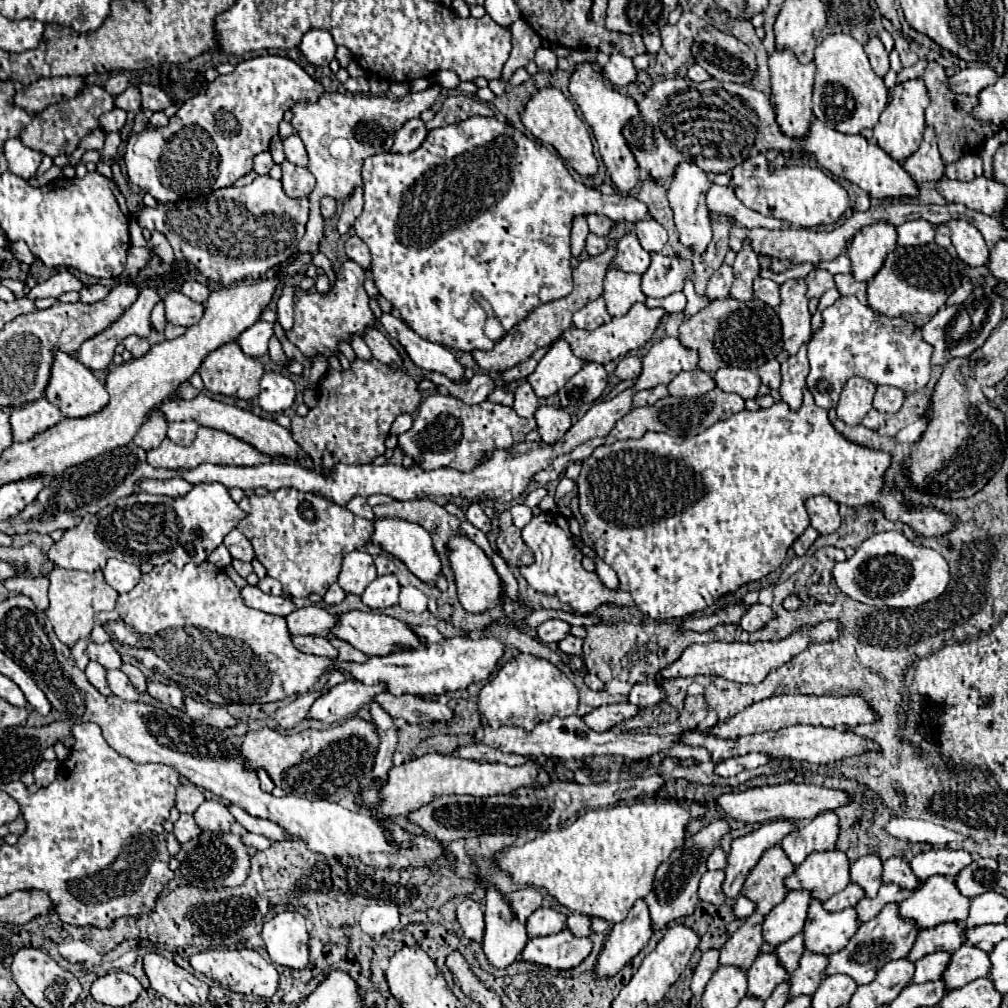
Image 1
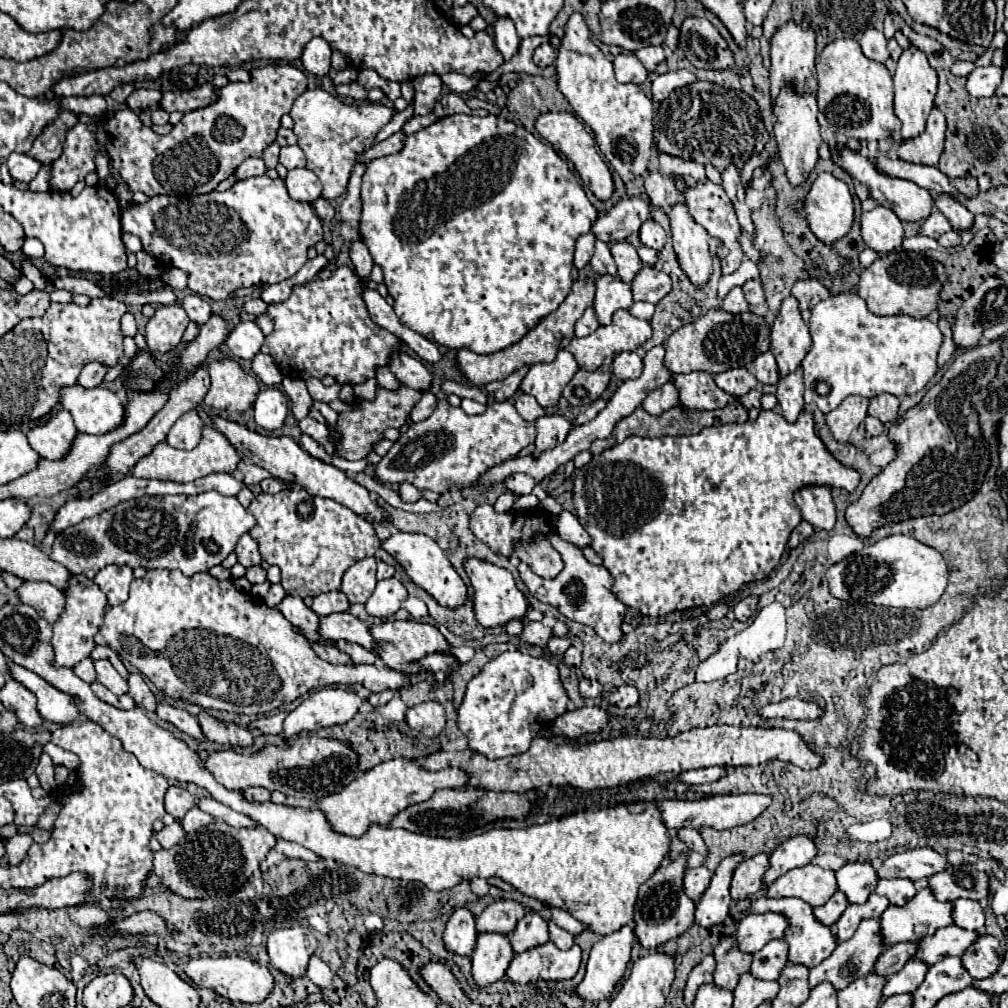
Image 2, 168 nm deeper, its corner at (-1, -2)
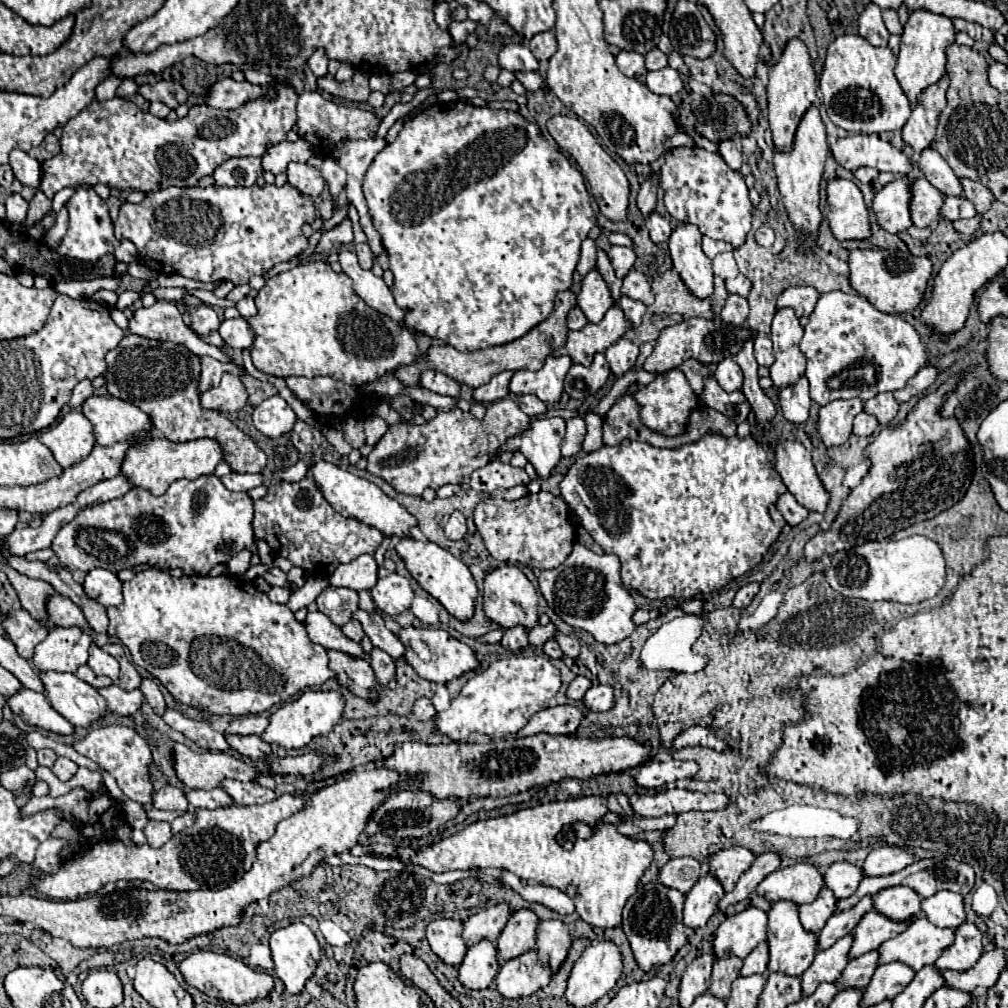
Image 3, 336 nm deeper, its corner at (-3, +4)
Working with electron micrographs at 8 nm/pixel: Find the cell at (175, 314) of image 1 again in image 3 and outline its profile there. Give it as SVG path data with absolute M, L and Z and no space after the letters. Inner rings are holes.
M156 301L152 307L142 307L134 311L134 317L130 319L130 331L136 335L142 335L146 339L158 339L158 341L172 341L178 345L184 345L194 355L202 357L214 357L218 361L230 361L228 355L218 351L214 345L204 343L194 331L190 331L182 321L182 311L172 301Z

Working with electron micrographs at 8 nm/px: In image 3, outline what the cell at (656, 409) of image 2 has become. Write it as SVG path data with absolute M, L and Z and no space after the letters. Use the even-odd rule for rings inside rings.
M670 369L662 375L658 375L650 385L638 389L634 393L634 399L638 401L638 405L642 407L640 411L640 417L642 417L642 423L662 435L678 435L686 429L686 421L688 421L688 415L690 415L690 409L694 409L698 405L698 399L692 391L692 387L688 385L686 377L682 371L678 369Z

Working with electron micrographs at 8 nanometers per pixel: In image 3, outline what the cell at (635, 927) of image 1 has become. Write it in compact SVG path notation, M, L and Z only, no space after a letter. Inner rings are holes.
M614 941L588 945L574 963L566 999L576 1007L588 1007L604 997L622 975L622 955Z

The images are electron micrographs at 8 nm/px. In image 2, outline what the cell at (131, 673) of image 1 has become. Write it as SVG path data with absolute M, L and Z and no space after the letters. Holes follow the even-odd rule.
M130 675L130 679L128 679L128 687L130 687L130 695L132 695L132 699L138 703L138 705L142 705L144 709L148 709L148 711L154 711L156 709L156 697L152 695L152 691L148 689L148 685L144 683L144 679L142 679L142 675Z

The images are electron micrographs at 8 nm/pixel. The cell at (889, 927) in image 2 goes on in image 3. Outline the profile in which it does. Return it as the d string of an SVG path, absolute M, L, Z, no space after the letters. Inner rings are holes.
M878 911L866 913L854 929L854 945L850 949L850 959L860 957L872 949L878 949L884 941L890 941L898 933L906 931L906 927L912 921L914 919L906 919L906 921L898 923L894 919L886 919L886 915L878 915Z

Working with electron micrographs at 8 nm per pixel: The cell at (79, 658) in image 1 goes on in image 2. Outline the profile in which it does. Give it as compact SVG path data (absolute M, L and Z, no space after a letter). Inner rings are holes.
M92 659L80 661L80 663L74 667L74 673L76 673L82 681L86 681L86 683L94 683L94 681L96 681L96 669L94 669L94 665L92 665Z

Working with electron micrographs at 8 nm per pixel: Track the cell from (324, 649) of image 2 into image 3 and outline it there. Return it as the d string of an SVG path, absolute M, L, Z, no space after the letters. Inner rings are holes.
M328 651L330 669L336 671L340 685L348 687L358 697L376 697L376 679L370 663L366 659L350 659L342 651Z

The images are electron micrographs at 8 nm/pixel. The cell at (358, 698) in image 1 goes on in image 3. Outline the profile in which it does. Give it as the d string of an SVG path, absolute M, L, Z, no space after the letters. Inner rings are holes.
M306 691L296 701L284 703L276 713L270 715L270 725L262 733L262 739L270 745L280 745L284 749L300 749L306 743L310 743L316 735L326 735L340 719L342 719L342 707L346 701L338 691Z

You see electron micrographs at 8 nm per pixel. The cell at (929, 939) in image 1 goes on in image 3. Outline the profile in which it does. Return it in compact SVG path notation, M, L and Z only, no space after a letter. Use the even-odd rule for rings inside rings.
M868 951L866 955L860 955L858 959L852 959L842 977L838 979L844 987L866 987L866 983L870 983L874 971L878 967L878 951Z

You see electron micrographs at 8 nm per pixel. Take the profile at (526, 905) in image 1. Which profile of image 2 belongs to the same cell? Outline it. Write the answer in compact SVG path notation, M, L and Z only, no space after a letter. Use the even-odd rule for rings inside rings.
M500 899L484 909L482 915L476 917L476 931L478 933L500 933L508 935L516 927L516 921L524 917L524 907L516 901Z

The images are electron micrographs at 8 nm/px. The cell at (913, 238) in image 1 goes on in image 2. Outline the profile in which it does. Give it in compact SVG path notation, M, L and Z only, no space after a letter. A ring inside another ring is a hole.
M936 209L936 211L922 223L920 231L922 231L922 235L926 235L926 237L938 239L942 233L952 231L952 225L950 225L950 221L944 217L944 213L940 213L940 211Z

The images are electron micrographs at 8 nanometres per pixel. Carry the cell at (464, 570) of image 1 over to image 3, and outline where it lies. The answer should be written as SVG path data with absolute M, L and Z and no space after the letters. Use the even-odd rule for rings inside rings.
M502 565L494 571L488 571L484 577L484 613L488 619L502 627L524 625L532 629L538 623L538 597L534 585L526 579L526 575L516 565Z

